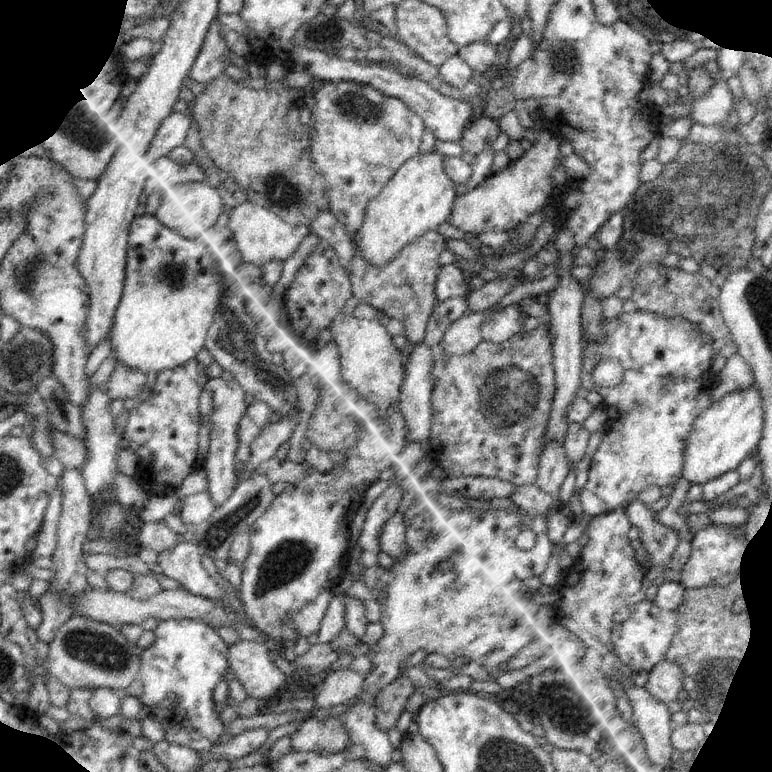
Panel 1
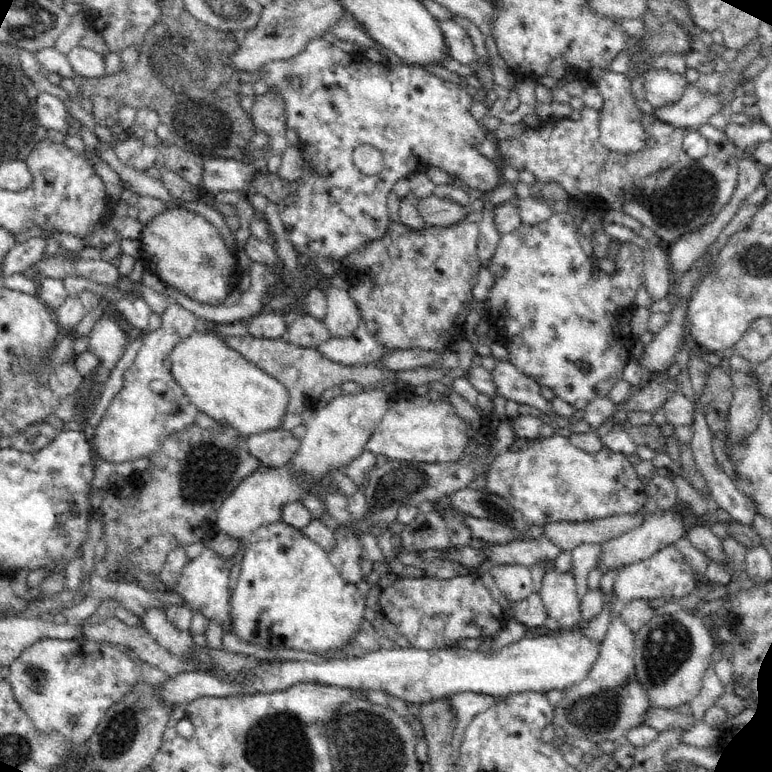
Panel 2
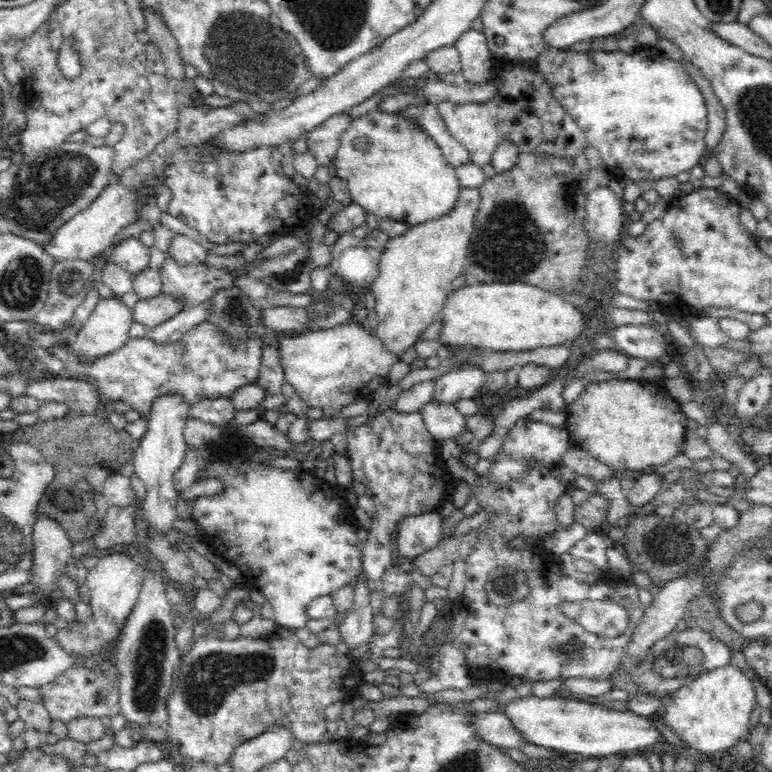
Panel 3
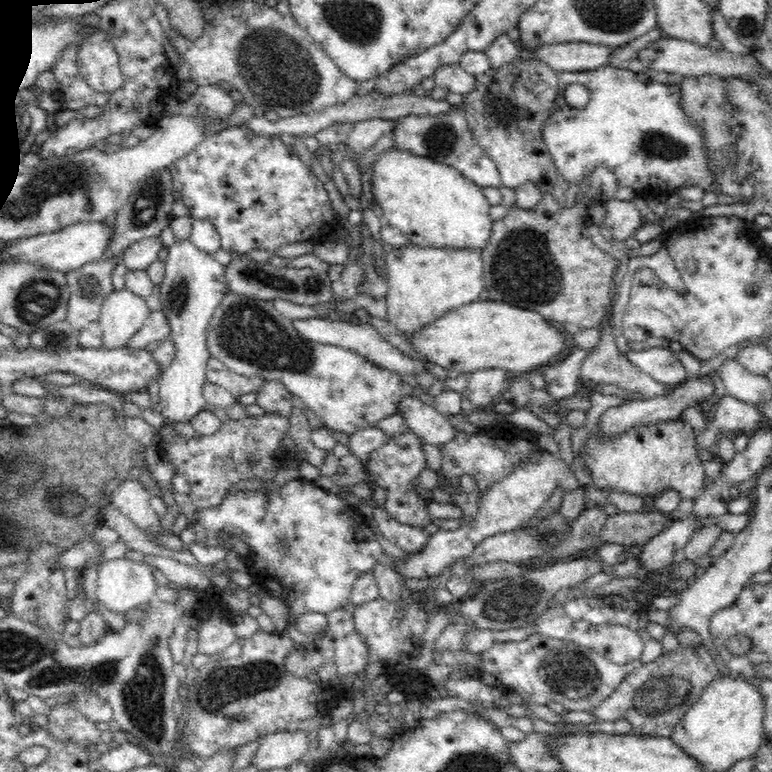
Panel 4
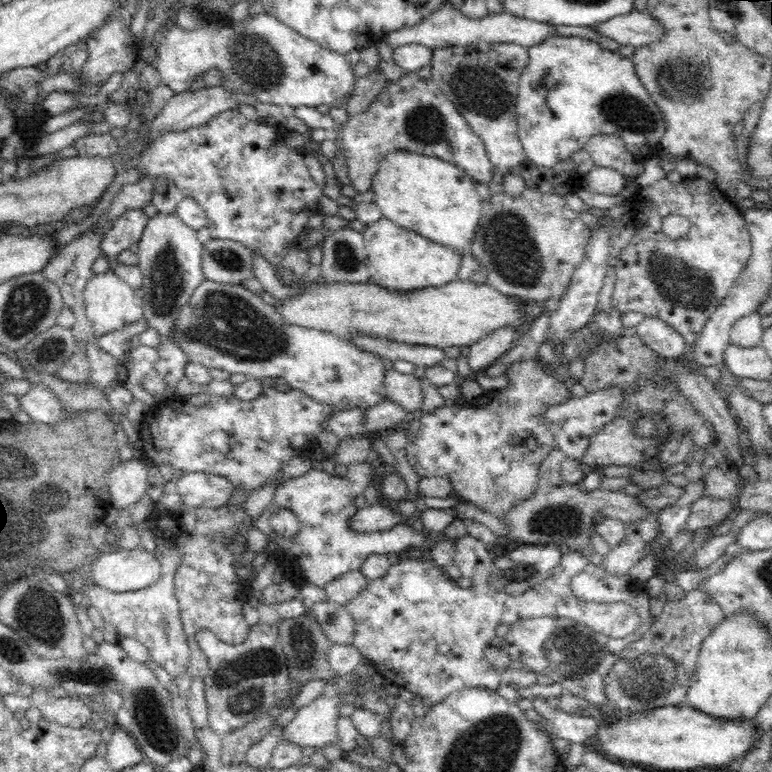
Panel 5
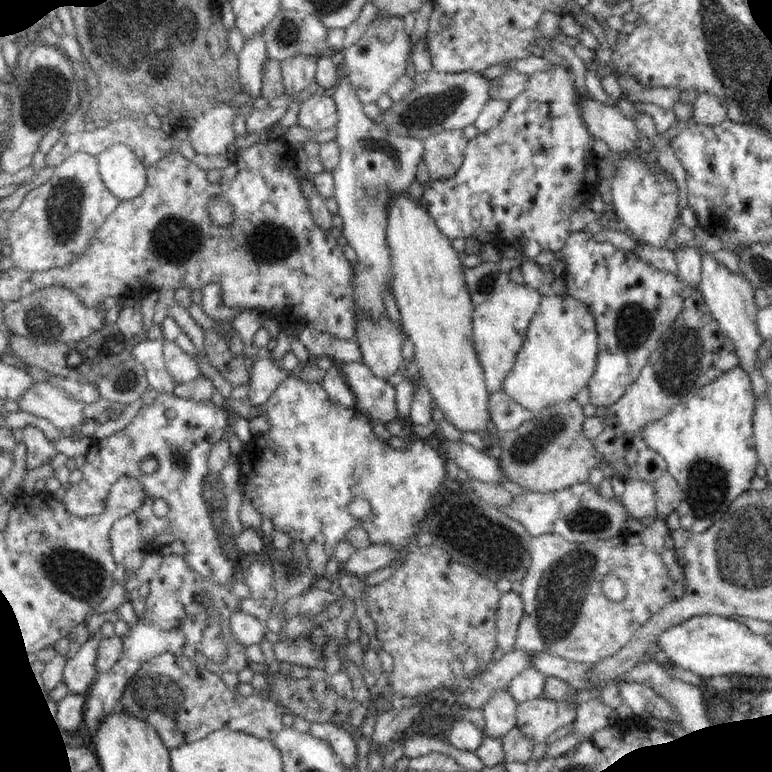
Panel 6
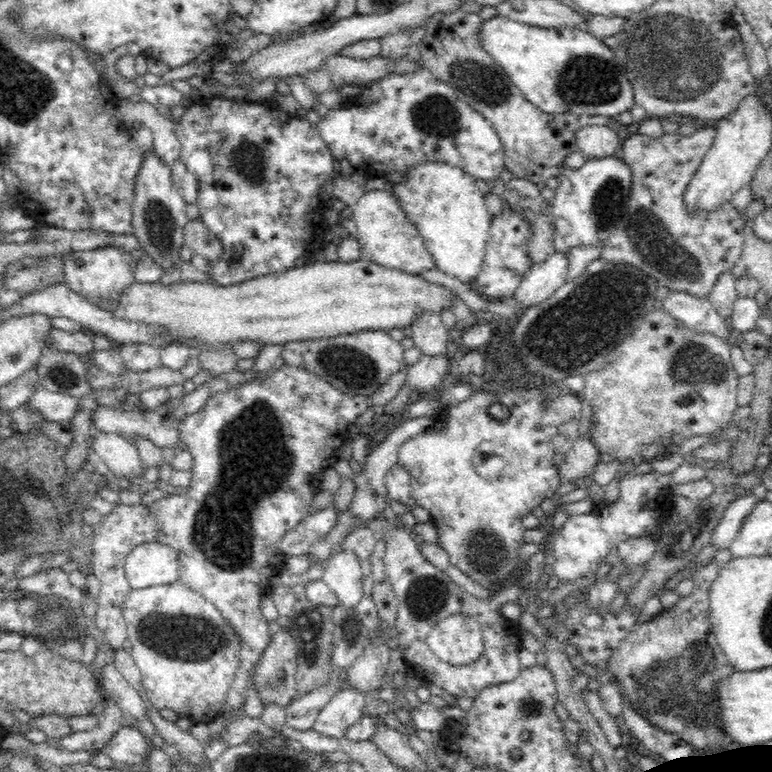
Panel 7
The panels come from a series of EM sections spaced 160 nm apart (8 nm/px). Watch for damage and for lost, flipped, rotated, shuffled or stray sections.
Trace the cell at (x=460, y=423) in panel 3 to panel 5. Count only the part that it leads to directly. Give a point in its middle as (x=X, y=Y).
(x=404, y=389)

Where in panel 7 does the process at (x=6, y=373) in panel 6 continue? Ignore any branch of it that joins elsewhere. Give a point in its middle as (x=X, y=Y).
(x=347, y=707)

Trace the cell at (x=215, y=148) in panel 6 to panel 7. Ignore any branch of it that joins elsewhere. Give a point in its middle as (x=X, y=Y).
(x=119, y=454)

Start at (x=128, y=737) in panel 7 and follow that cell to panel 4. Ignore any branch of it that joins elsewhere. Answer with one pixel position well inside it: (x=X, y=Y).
(x=123, y=757)

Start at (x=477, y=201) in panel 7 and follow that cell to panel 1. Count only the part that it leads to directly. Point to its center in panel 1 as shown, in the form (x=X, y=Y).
(x=172, y=293)

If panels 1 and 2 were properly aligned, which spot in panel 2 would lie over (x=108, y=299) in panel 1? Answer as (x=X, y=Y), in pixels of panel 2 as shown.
(x=306, y=669)

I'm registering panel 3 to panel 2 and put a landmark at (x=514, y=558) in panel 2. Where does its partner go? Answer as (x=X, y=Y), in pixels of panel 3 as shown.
(x=196, y=286)

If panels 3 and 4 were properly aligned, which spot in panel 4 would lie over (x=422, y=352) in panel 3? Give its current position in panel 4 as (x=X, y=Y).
(x=434, y=370)

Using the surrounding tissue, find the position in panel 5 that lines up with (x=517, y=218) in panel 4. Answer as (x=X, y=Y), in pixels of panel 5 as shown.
(x=498, y=197)

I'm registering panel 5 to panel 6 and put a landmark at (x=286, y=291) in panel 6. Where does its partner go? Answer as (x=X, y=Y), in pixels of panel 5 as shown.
(x=298, y=447)

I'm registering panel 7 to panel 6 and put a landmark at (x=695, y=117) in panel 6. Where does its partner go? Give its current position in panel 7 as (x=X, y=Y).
(x=242, y=0)

